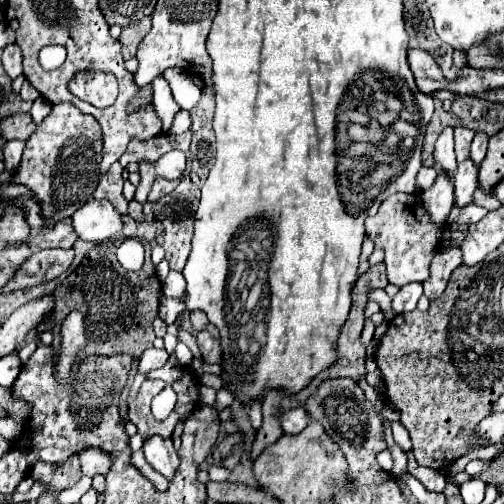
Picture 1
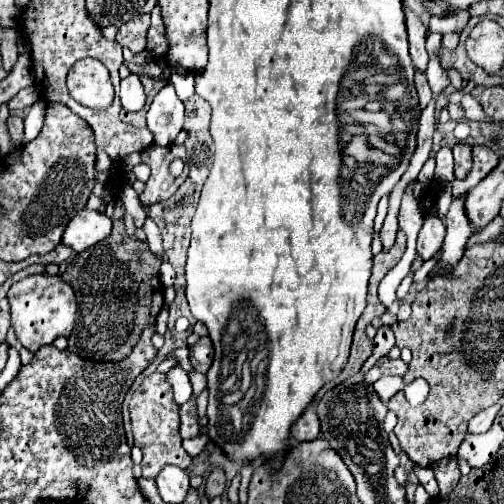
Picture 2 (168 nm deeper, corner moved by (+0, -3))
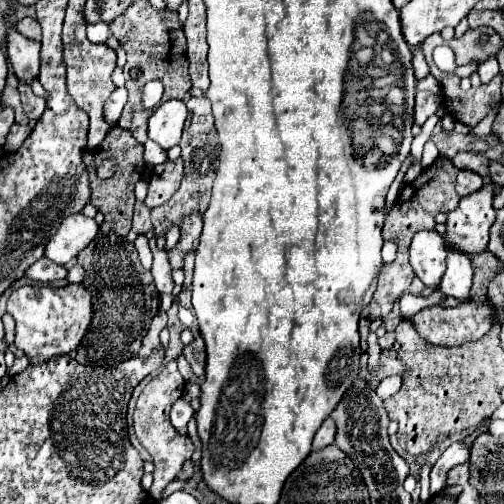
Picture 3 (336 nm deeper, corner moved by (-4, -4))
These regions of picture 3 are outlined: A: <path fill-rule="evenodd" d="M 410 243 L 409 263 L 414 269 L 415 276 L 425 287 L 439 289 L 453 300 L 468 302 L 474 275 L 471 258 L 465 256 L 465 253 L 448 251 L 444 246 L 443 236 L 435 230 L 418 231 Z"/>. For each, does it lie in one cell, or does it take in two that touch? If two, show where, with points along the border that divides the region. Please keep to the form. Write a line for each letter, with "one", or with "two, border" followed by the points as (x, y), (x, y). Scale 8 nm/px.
A: two, border (448, 251), (445, 259), (446, 267), (441, 276), (439, 288)

